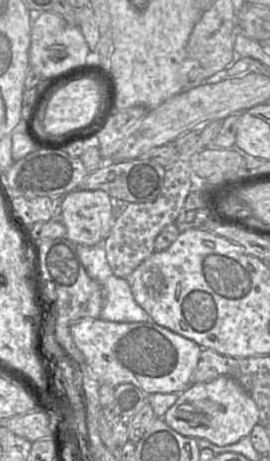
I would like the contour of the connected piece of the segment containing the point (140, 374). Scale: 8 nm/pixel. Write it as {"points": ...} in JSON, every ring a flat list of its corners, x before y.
{"points":[[84,317,73,324,71,335,84,355,90,373,100,383,114,387,131,383,146,395,182,393,192,383,202,350,196,342,153,321,110,322]]}

